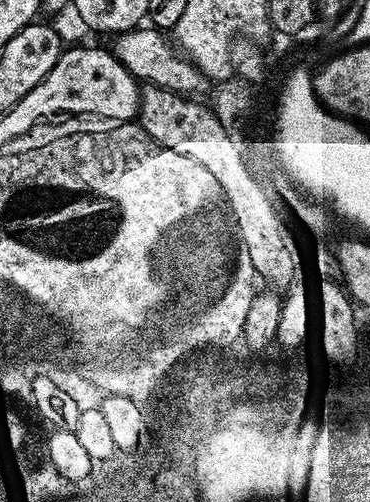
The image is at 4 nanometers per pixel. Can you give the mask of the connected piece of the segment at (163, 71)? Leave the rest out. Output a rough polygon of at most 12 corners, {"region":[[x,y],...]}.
{"region":[[128,29],[111,52],[138,82],[182,95],[211,81],[162,30]]}

